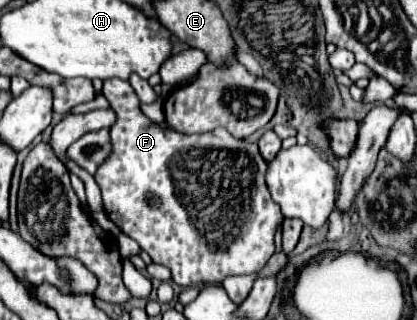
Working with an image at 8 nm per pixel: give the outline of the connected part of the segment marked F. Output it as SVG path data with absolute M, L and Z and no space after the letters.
M111 78L103 82L102 94L108 100L111 108L117 114L117 120L111 130L109 130L109 136L111 136L111 152L109 156L105 158L105 162L97 168L95 172L95 182L97 186L101 188L101 196L103 196L103 208L105 208L105 214L127 234L131 236L149 256L153 262L159 262L163 266L167 266L171 270L171 278L173 282L177 282L179 286L193 286L193 284L207 284L207 282L223 282L227 276L243 276L243 274L257 274L265 264L267 260L275 254L275 242L273 242L273 236L275 236L275 230L277 226L283 222L283 216L281 216L281 210L279 206L271 200L269 192L267 192L267 186L265 186L265 168L267 168L267 162L259 156L259 150L257 150L257 144L251 144L251 142L245 142L245 140L237 140L233 138L225 128L215 128L213 132L205 132L205 134L181 134L173 128L163 128L159 126L157 122L151 122L143 112L141 112L141 106L139 106L139 98L135 96L135 90L131 88L131 84L127 80L121 80L121 78Z

